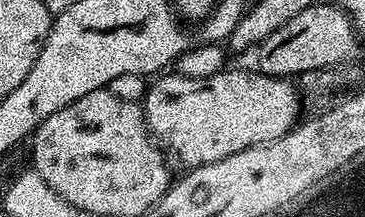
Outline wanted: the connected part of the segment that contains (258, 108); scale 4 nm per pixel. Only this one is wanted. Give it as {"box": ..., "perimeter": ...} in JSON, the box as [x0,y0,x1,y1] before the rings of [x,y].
{"box":[141,69,301,169],"perimeter":[[[225,69],[208,79],[190,79],[178,73],[167,74],[171,73],[160,74],[154,80],[156,83],[152,82],[148,86],[141,106],[143,116],[147,119],[148,132],[164,148],[171,147],[170,154],[175,154],[184,163],[184,168],[190,169],[199,167],[202,163],[221,161],[233,153],[241,153],[262,143],[272,143],[277,137],[289,133],[292,127],[300,122],[301,95],[290,78],[240,69]]]}

